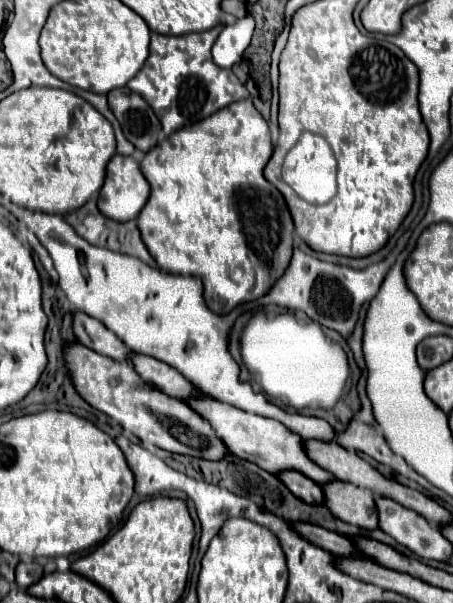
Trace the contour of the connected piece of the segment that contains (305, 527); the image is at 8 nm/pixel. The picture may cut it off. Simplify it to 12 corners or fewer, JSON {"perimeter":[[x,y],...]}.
{"perimeter":[[290,524],[302,538],[338,556],[360,556],[352,542],[316,524]]}

